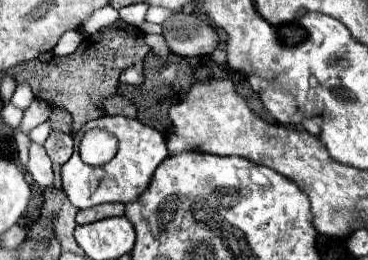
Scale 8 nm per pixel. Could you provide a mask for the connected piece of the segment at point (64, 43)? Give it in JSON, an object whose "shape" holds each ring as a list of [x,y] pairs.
{"shape":[[[81,31],[63,33],[61,39],[59,39],[59,53],[73,53],[79,47],[81,41],[83,41],[83,33]]]}

